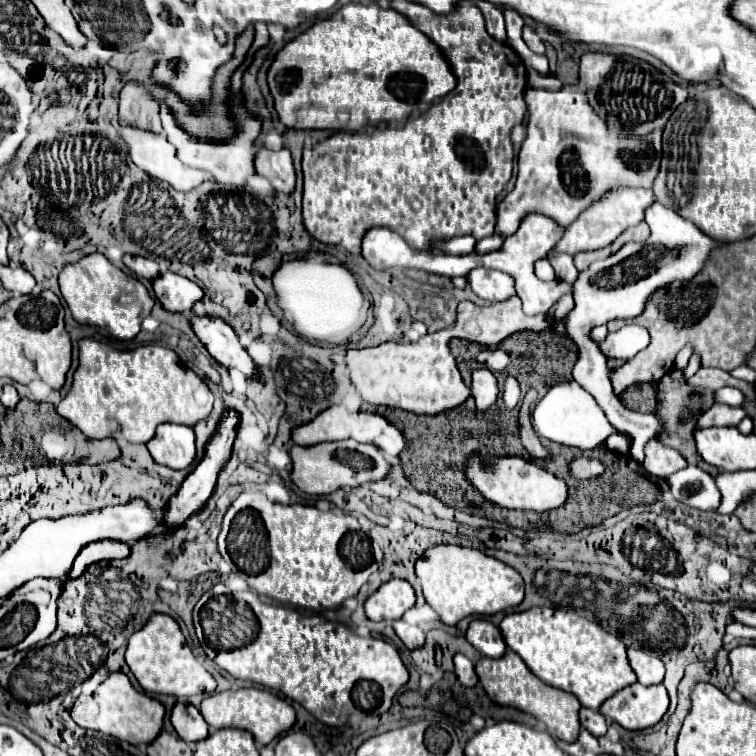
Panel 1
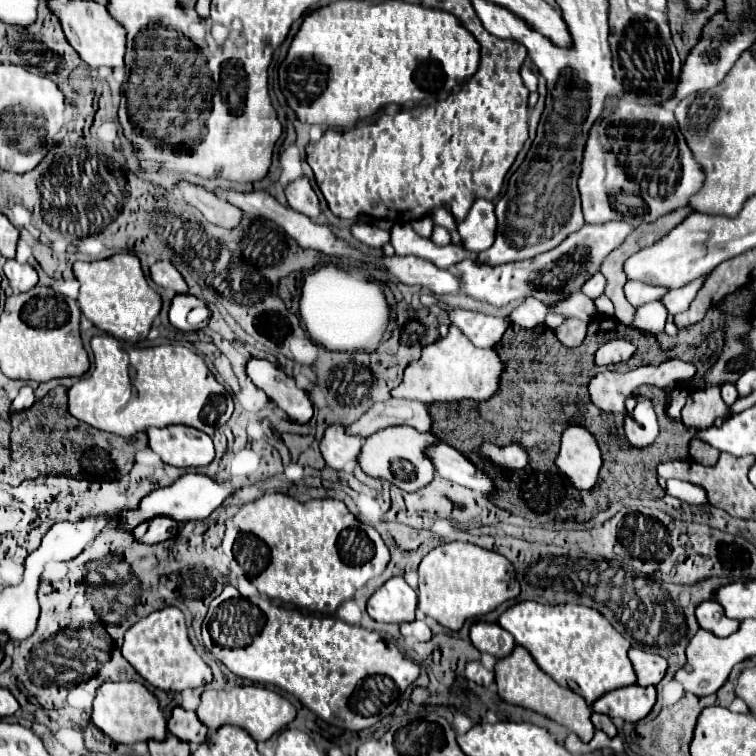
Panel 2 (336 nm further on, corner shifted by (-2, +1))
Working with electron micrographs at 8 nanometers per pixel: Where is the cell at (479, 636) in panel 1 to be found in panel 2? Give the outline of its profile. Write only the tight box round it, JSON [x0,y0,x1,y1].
[470,621,514,659]

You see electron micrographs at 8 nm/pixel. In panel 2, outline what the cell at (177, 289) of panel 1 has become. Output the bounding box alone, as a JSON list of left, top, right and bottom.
[170,295,210,332]

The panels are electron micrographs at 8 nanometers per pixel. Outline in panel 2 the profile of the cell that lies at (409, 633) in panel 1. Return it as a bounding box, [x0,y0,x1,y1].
[400,621,432,641]

